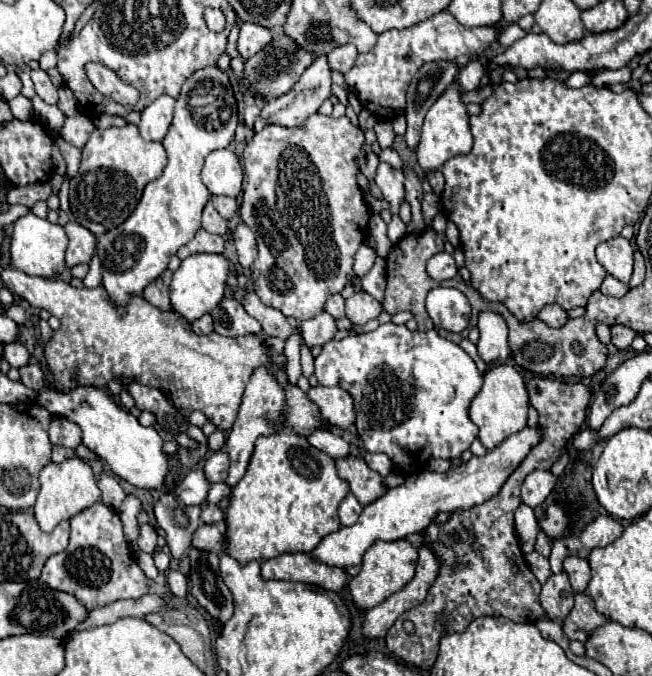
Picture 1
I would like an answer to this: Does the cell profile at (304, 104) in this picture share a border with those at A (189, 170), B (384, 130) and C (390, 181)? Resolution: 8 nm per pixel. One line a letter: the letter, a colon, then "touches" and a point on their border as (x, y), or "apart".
A: apart
B: apart
C: apart

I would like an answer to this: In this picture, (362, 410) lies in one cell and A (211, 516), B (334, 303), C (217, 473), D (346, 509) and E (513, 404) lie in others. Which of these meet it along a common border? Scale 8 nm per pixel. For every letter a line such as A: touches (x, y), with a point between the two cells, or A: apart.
A: apart
B: apart
C: apart
D: apart
E: touches (470, 404)

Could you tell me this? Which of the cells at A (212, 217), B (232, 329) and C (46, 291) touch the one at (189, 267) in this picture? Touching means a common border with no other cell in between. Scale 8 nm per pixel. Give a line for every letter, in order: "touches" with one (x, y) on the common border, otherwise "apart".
A: apart
B: touches (216, 304)
C: touches (181, 315)

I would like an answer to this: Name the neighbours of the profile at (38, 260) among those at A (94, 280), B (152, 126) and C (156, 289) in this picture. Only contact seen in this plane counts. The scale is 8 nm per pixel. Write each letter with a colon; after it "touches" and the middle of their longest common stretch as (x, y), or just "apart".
A: apart
B: apart
C: apart

